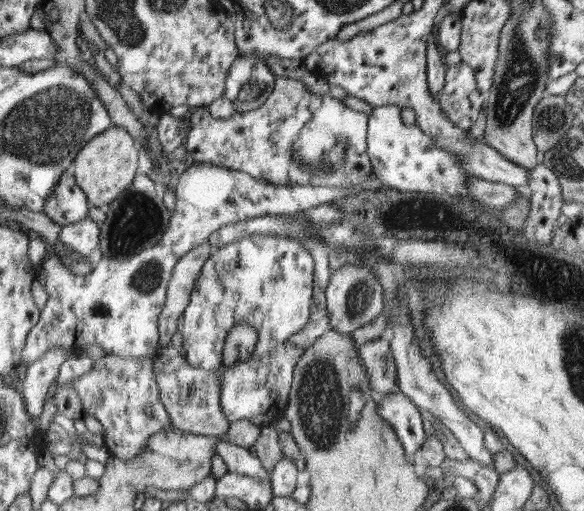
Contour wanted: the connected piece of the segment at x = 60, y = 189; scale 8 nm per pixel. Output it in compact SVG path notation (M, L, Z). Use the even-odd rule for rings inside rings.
M71 172L60 177L54 189L42 211L50 220L64 226L89 217L90 205L86 194L77 186Z

